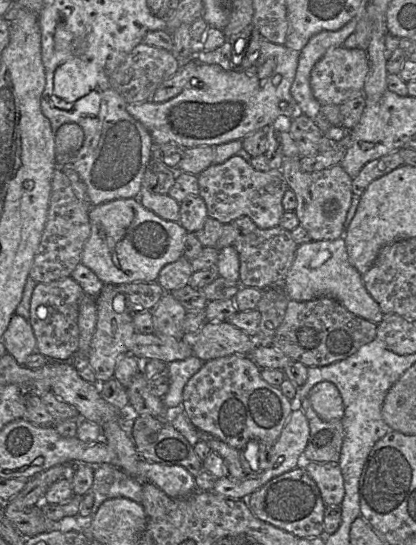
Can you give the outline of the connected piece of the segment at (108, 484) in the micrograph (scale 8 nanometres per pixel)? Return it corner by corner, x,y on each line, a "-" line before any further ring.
108,463
94,467
94,480
91,491
94,505
90,513
93,517
102,503
112,498
128,498
137,503
142,502
143,481
125,473
122,469

